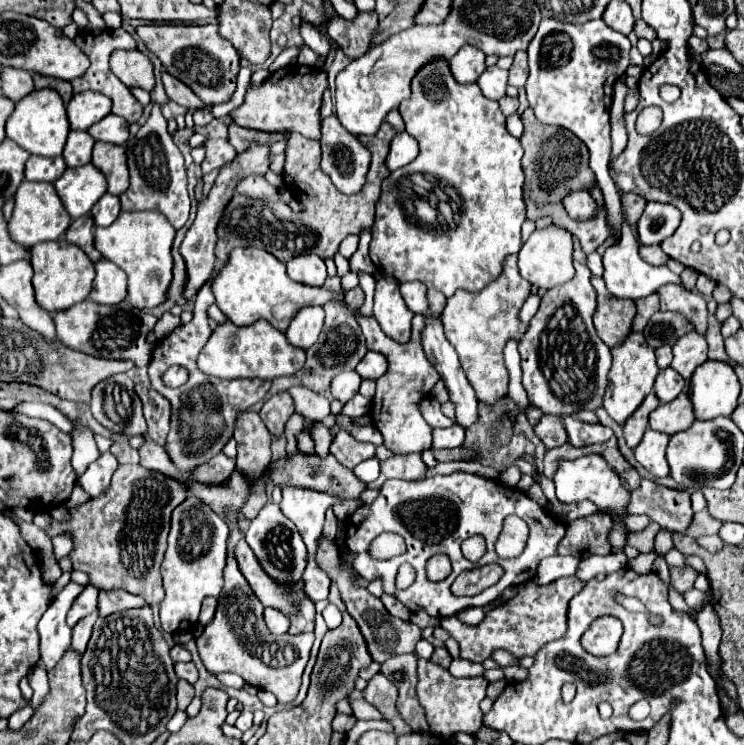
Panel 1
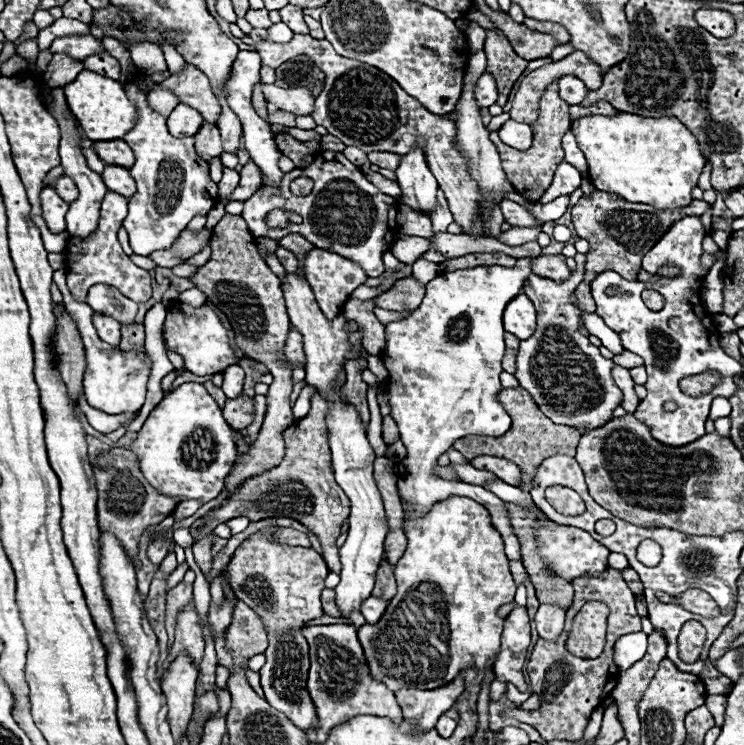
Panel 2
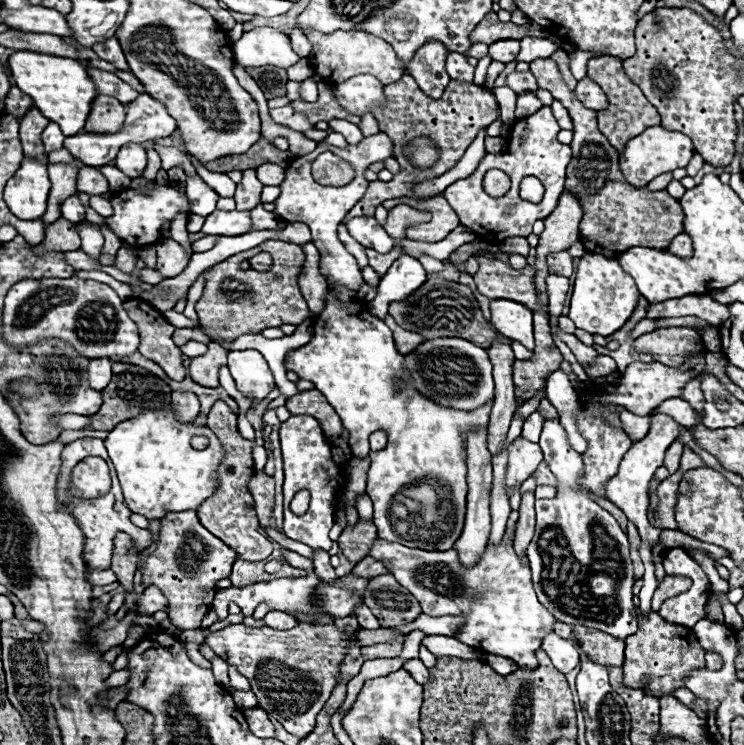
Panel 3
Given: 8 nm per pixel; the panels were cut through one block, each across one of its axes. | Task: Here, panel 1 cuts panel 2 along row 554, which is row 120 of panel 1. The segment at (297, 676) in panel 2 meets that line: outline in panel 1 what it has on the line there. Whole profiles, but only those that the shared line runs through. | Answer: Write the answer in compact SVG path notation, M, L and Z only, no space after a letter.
M292 64L270 74L268 80L256 86L248 86L244 104L230 112L230 118L250 130L260 132L298 132L306 138L320 140L320 106L322 94L328 88L328 78L324 70Z

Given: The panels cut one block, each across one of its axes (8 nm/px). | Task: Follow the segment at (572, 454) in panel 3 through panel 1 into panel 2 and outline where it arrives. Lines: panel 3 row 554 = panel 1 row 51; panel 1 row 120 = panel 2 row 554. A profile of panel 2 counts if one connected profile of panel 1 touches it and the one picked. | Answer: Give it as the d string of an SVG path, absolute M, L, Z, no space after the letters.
M560 524L540 526L538 528L538 548L548 568L554 570L554 574L558 574L560 578L566 578L568 582L572 582L574 578L586 576L586 574L590 576L600 574L608 566L610 550L602 546L598 540L594 540L588 532L574 528L574 526L560 526Z

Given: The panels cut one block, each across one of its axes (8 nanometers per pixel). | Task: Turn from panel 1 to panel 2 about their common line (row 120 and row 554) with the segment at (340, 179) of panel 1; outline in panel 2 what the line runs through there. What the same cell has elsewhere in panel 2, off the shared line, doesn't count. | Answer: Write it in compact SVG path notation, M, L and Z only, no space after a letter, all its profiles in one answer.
M314 392L310 398L308 416L284 430L284 442L286 442L284 460L266 474L248 478L234 496L226 498L226 502L212 512L212 516L204 516L206 520L204 530L212 532L218 524L236 516L246 516L250 518L250 522L258 522L264 518L292 518L318 536L322 544L322 556L330 572L340 574L342 564L340 564L336 538L340 536L340 528L348 520L350 500L334 480L330 448L328 448L328 430L324 422L328 408L330 402L324 400L318 392Z

